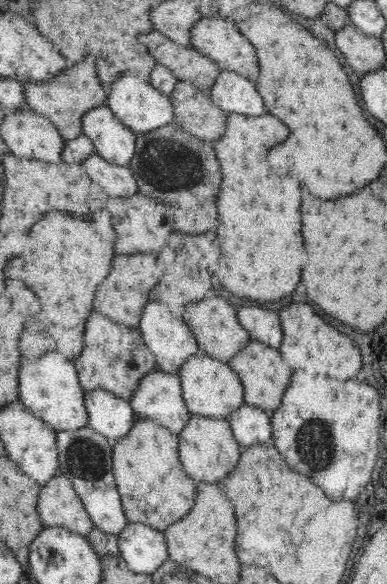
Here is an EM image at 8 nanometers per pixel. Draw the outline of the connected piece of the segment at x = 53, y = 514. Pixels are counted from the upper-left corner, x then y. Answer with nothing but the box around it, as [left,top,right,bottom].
[36,472,94,536]

